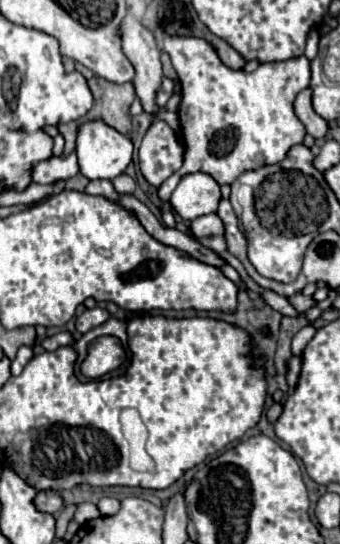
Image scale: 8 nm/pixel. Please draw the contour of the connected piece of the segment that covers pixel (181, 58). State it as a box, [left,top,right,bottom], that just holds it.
[159,34,311,200]

